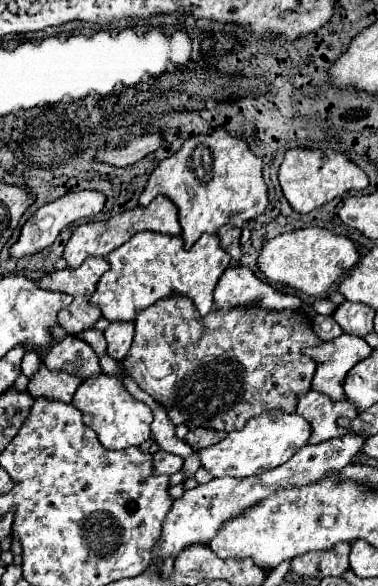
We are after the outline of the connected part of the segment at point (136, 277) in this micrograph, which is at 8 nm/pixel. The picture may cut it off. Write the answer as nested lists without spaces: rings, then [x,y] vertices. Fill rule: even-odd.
[[[140,231],[130,237],[124,245],[108,255],[110,271],[106,271],[90,301],[100,307],[108,321],[134,321],[136,311],[154,305],[160,297],[186,295],[194,299],[199,313],[212,311],[212,291],[230,265],[230,255],[220,247],[216,233],[206,233],[196,241],[192,249],[184,249],[180,235],[170,237],[154,231]]]

